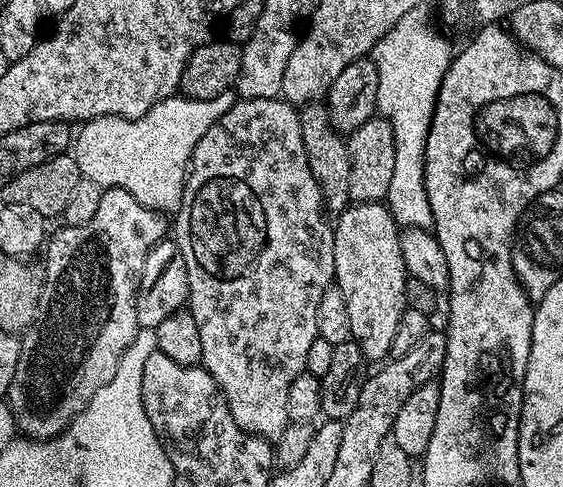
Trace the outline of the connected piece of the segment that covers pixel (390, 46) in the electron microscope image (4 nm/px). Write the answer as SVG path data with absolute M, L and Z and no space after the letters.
M402 20L388 30L374 44L371 57L379 72L379 96L377 109L380 117L387 118L395 136L395 172L391 176L391 188L387 205L393 213L398 227L424 226L432 227L433 217L425 192L425 145L429 135L429 126L433 123L433 110L437 107L437 93L441 90L441 82L453 61L454 51L449 51L449 42L441 34L428 30L425 26L412 26L412 21Z

